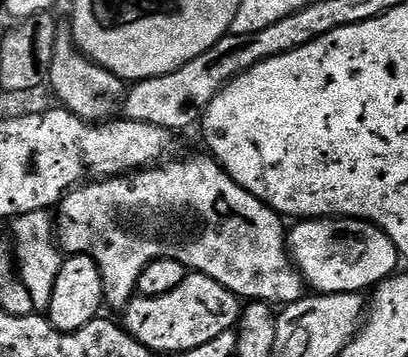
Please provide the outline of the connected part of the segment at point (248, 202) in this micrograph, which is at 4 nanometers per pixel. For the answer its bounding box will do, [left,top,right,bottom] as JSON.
[55,156,307,311]

